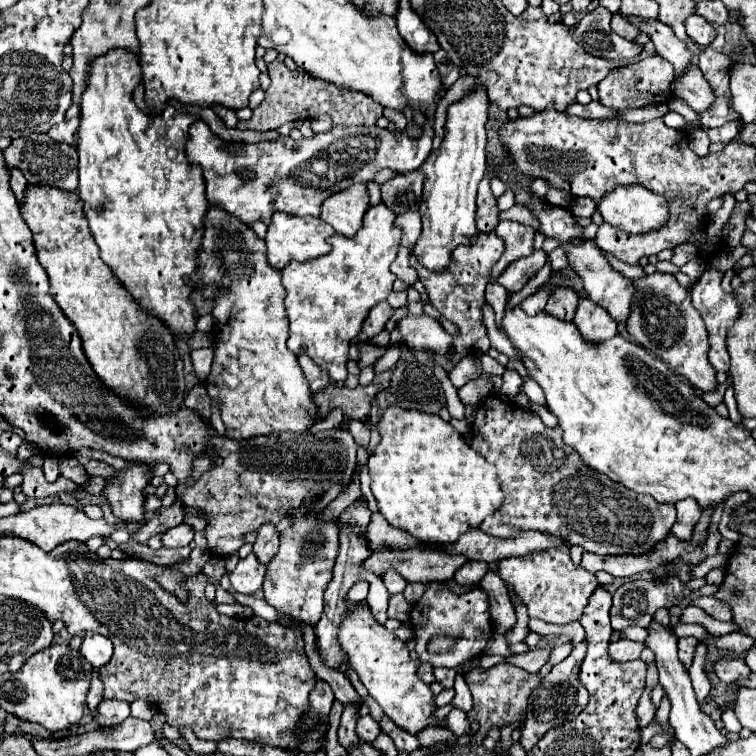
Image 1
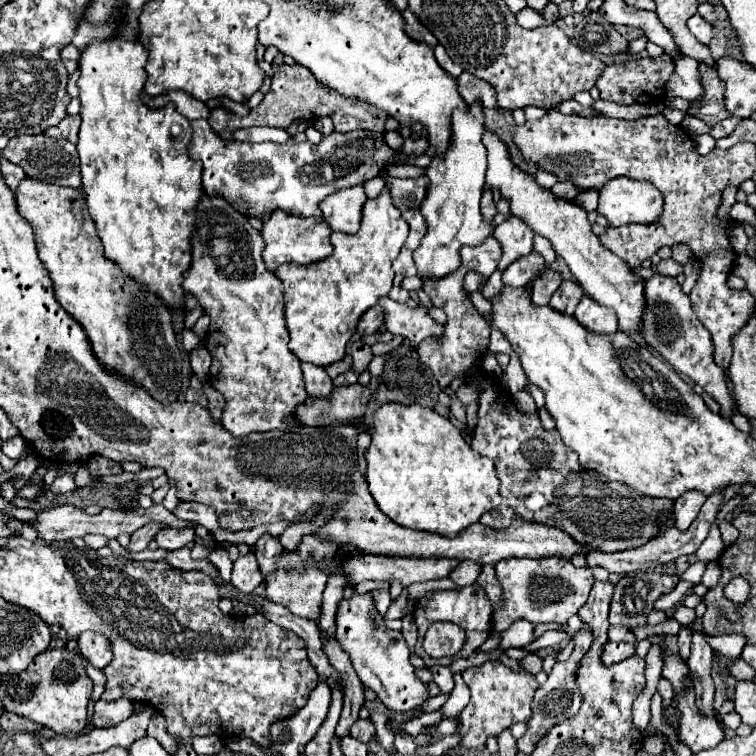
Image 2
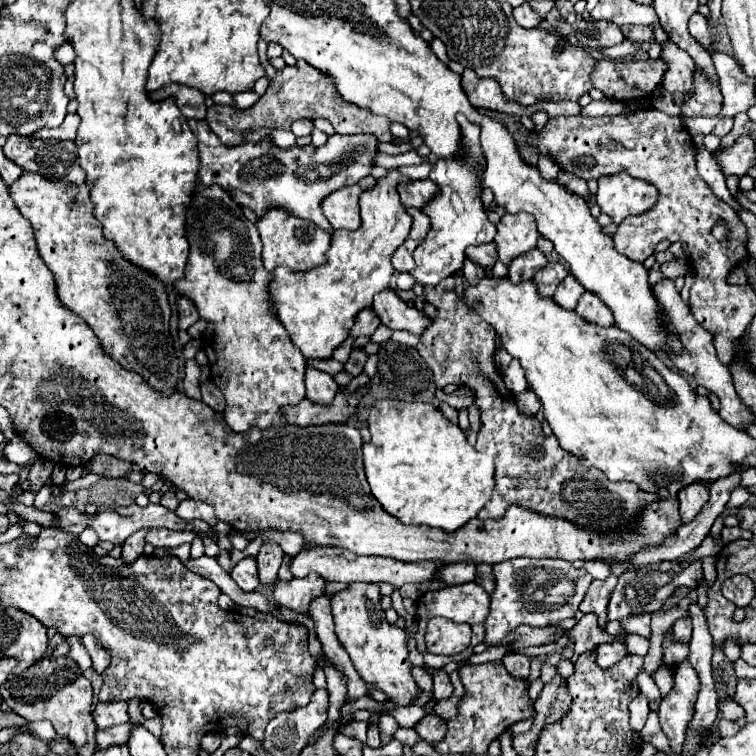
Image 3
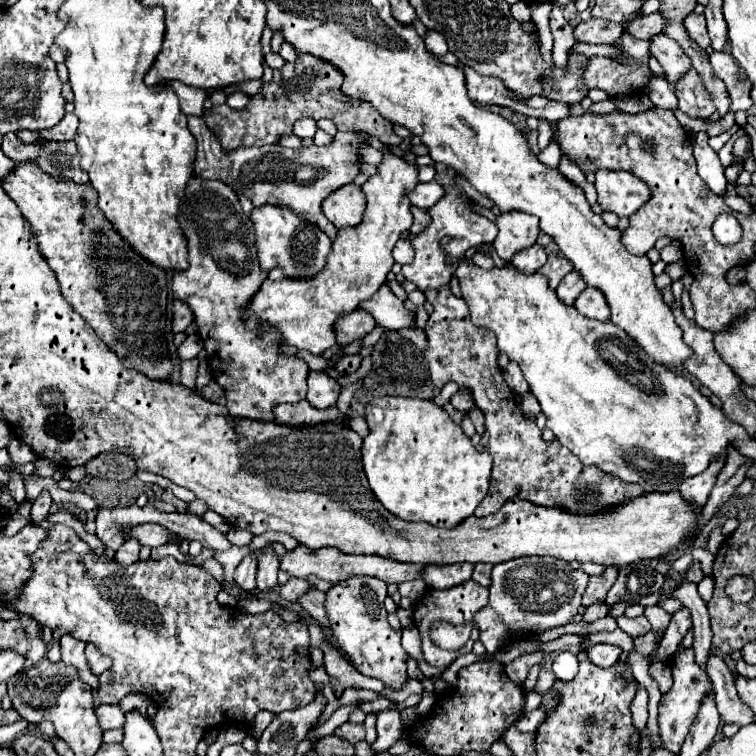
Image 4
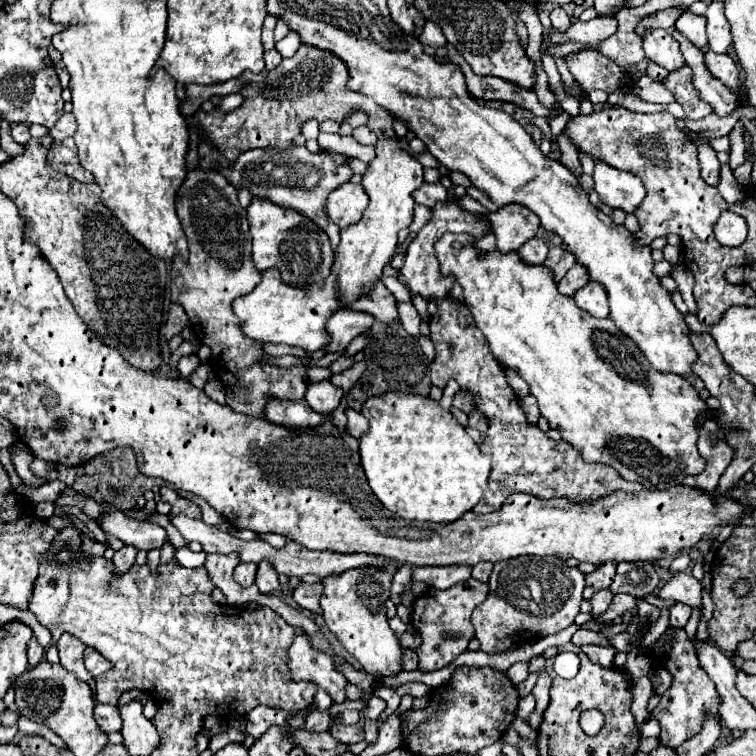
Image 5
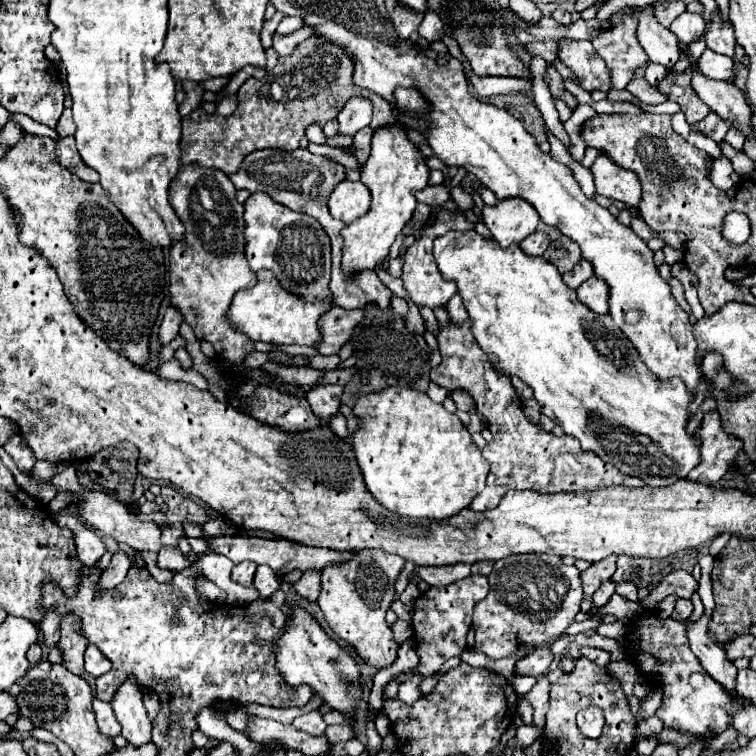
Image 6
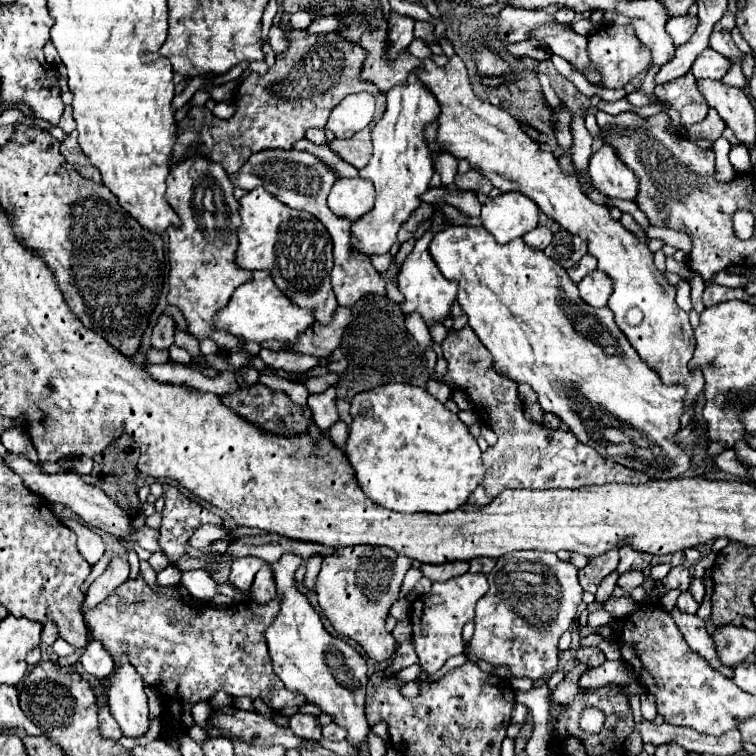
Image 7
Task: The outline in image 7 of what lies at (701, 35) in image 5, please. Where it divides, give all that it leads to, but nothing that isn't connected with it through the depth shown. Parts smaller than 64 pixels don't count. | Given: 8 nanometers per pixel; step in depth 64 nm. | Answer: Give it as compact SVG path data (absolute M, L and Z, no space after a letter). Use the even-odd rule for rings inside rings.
M672 16L666 24L666 32L672 36L674 44L680 46L684 44L696 30L696 24L698 24L698 18L696 16Z

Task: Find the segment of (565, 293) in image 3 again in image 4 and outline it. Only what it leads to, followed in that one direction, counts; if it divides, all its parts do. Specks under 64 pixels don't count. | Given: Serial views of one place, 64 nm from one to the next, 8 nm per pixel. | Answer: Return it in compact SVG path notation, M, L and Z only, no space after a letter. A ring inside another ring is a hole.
M572 270L568 276L564 276L564 280L560 282L560 286L556 288L556 294L560 296L562 302L566 304L574 304L574 300L578 298L578 294L586 288L584 280L580 280L580 276L576 276L576 270Z

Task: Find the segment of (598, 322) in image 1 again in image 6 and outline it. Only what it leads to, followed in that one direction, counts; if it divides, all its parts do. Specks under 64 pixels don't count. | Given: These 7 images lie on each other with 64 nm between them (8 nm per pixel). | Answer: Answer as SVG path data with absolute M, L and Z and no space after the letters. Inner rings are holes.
M592 276L576 292L578 300L586 304L590 310L598 314L608 312L608 284L604 284L604 280L596 280L596 276Z

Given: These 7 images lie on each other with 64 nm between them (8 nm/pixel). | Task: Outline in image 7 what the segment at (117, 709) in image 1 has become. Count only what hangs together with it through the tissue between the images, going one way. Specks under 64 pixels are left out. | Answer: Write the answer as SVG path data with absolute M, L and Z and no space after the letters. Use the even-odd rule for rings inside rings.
M98 704L100 712L98 712L98 722L100 722L100 732L104 738L110 738L110 740L120 740L122 738L122 732L120 732L120 726L116 724L116 720L112 718L112 714L108 712L108 708L104 704Z

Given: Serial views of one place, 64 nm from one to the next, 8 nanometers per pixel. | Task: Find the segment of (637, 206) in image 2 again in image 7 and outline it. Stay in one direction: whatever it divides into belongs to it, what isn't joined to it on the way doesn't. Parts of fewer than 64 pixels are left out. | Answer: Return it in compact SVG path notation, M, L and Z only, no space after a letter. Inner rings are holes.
M604 144L598 152L592 154L588 172L592 186L608 198L634 200L638 194L638 178L616 156L616 148L610 144Z

